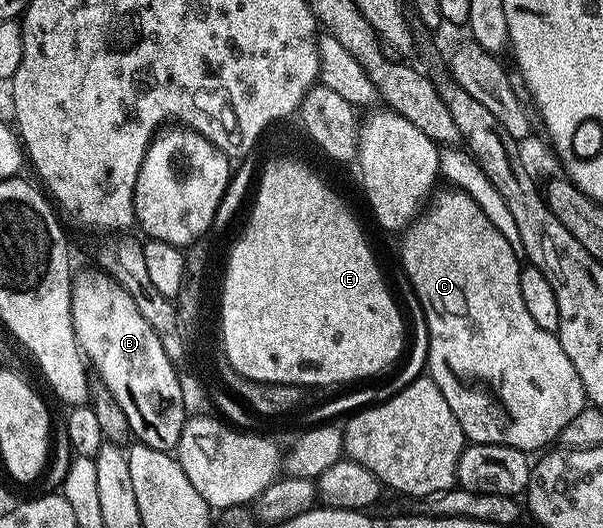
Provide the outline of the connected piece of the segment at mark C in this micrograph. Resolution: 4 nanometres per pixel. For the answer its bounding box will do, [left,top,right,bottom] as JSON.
[401,189,587,453]

